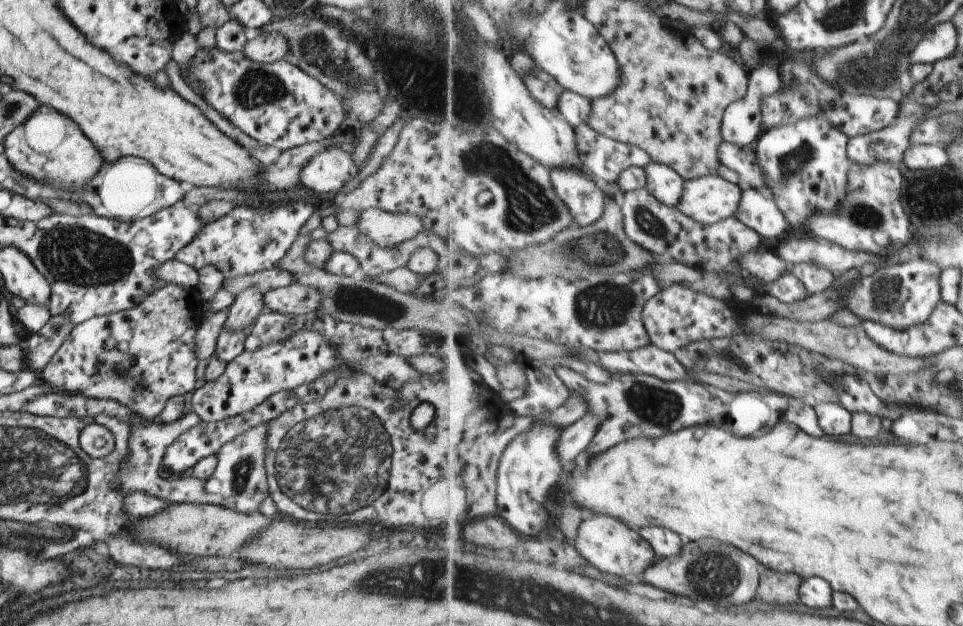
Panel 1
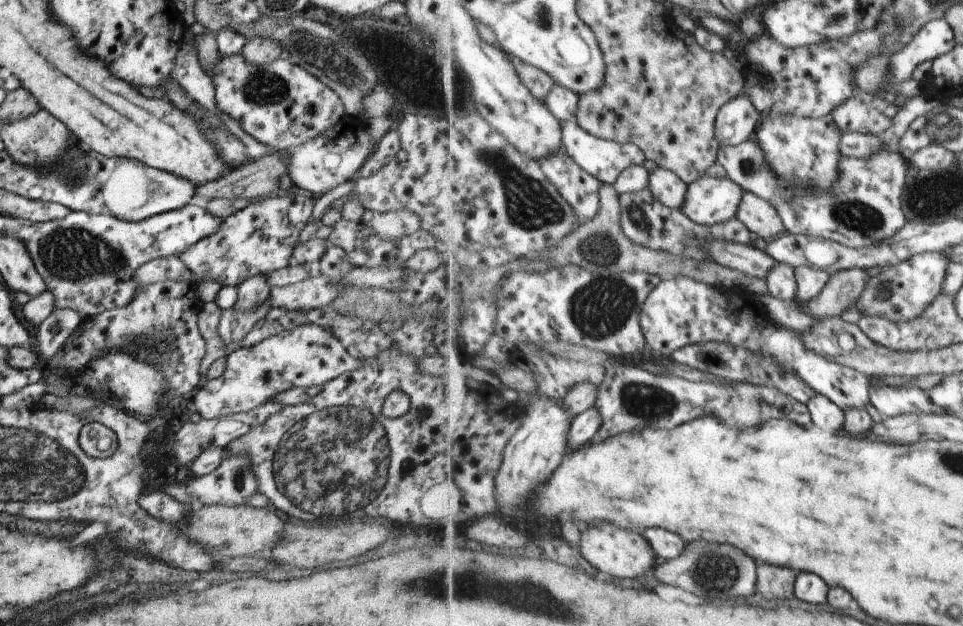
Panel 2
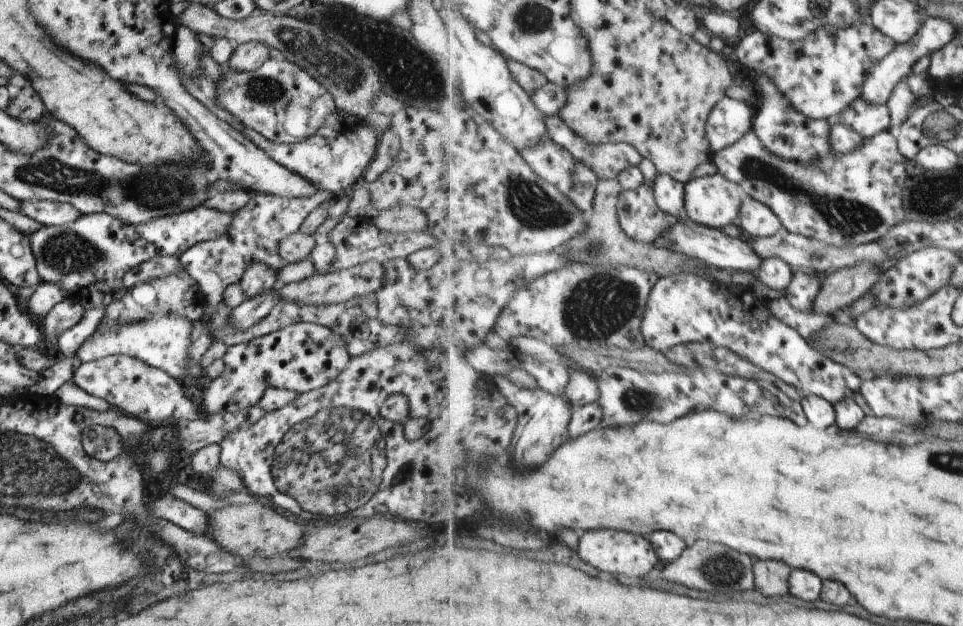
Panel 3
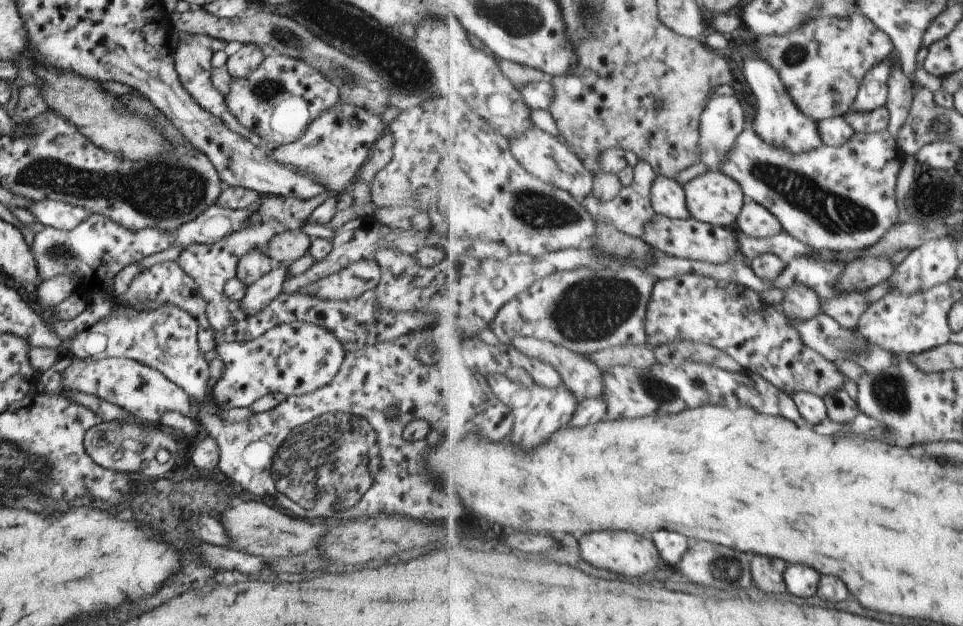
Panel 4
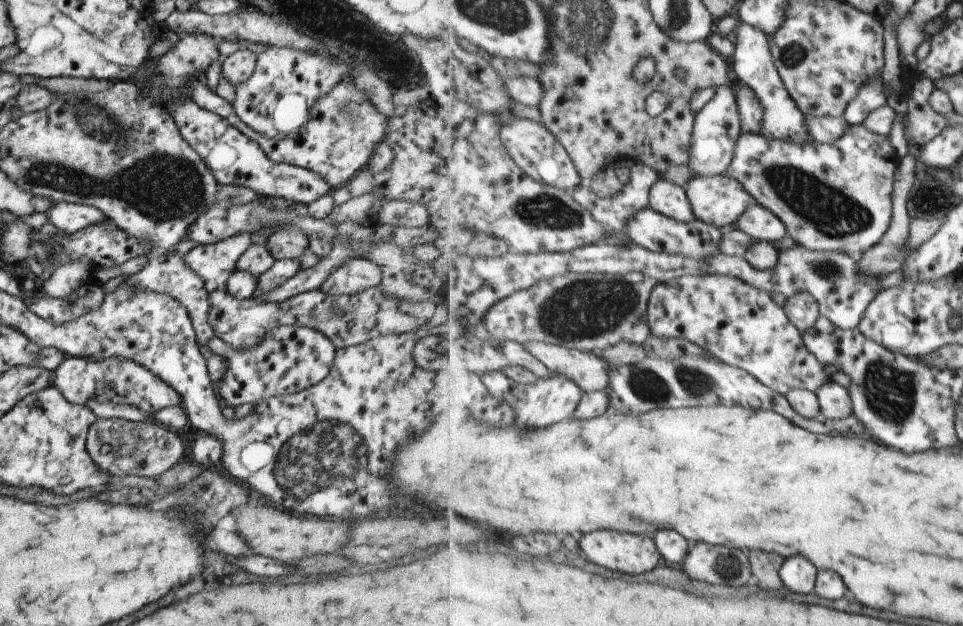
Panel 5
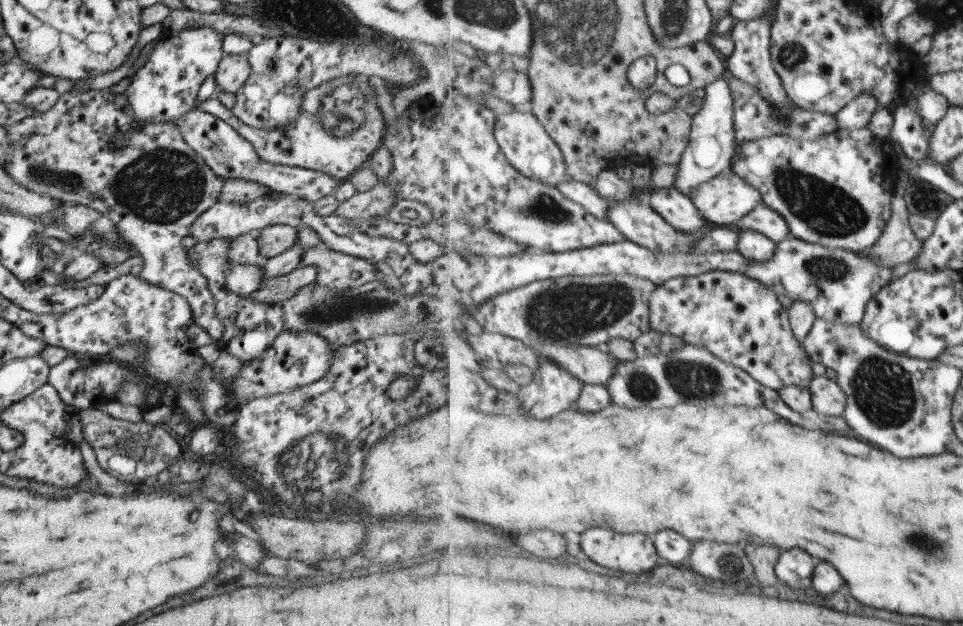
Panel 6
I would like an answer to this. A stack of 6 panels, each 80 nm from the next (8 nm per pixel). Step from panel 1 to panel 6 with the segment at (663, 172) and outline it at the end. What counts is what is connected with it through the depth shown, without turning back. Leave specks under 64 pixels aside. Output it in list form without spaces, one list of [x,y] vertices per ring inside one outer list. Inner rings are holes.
[[[675,186],[655,189],[647,200],[665,220],[686,233],[700,231],[708,224],[696,204],[693,204],[692,197]]]

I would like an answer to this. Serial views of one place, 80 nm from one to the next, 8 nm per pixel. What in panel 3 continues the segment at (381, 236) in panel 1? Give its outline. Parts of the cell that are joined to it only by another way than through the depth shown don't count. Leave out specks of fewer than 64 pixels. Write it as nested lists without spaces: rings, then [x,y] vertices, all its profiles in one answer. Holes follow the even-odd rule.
[[[394,207],[381,210],[377,216],[369,218],[377,230],[391,235],[403,235],[412,231],[423,231],[427,226],[425,214],[414,207]]]

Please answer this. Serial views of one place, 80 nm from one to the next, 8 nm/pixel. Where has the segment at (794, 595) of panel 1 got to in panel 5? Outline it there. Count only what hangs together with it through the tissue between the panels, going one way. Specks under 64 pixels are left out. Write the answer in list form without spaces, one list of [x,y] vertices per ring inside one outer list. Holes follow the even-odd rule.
[[[751,552],[752,574],[759,580],[760,588],[765,590],[779,590],[783,588],[784,580],[780,570],[785,564],[783,556],[765,554],[765,552]]]

